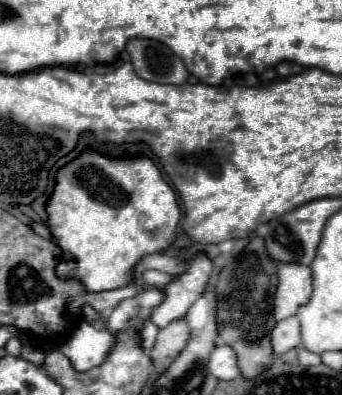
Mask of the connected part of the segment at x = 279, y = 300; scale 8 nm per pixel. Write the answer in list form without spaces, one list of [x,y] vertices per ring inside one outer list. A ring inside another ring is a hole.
[[[299,263],[279,265],[277,279],[279,285],[275,293],[273,315],[277,321],[281,321],[295,315],[297,309],[307,303],[307,295],[311,295],[311,269]]]

